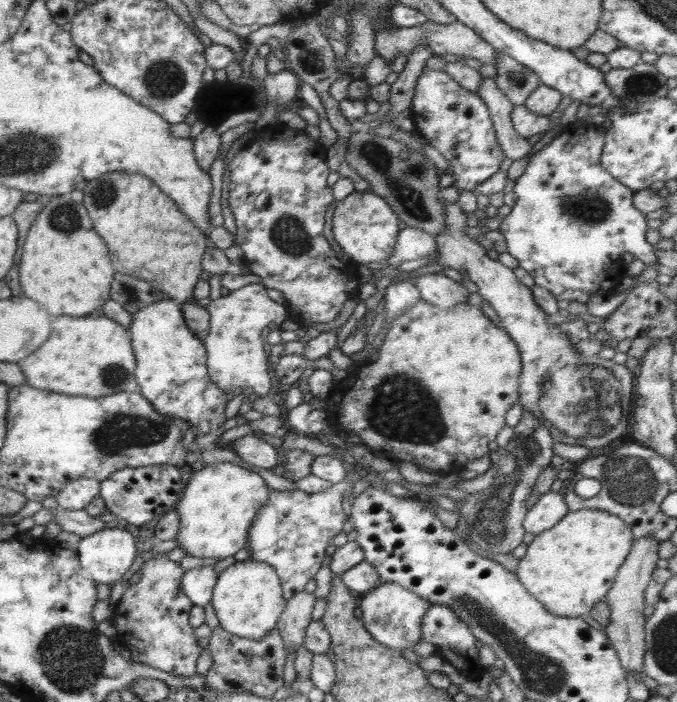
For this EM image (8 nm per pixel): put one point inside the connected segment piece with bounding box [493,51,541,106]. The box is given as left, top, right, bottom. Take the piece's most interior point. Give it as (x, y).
(516, 81)

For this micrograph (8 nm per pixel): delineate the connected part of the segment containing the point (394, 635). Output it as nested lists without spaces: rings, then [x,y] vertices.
[[[390,581],[382,582],[380,587],[372,589],[358,599],[358,606],[362,610],[362,619],[365,629],[374,637],[374,640],[384,646],[400,650],[411,648],[421,642],[421,620],[423,614],[430,608],[431,603],[420,598],[402,586]]]

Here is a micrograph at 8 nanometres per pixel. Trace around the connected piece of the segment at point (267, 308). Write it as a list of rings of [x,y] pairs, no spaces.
[[[260,283],[246,284],[228,294],[223,293],[206,307],[210,330],[202,341],[207,350],[207,371],[211,381],[226,393],[247,386],[253,388],[259,397],[272,396],[274,392],[268,372],[270,362],[260,333],[272,322],[281,325],[289,314],[285,304],[276,303],[268,297],[266,289]]]

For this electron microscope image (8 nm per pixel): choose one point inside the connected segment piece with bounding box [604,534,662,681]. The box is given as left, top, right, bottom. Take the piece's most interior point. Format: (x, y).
(626, 599)

